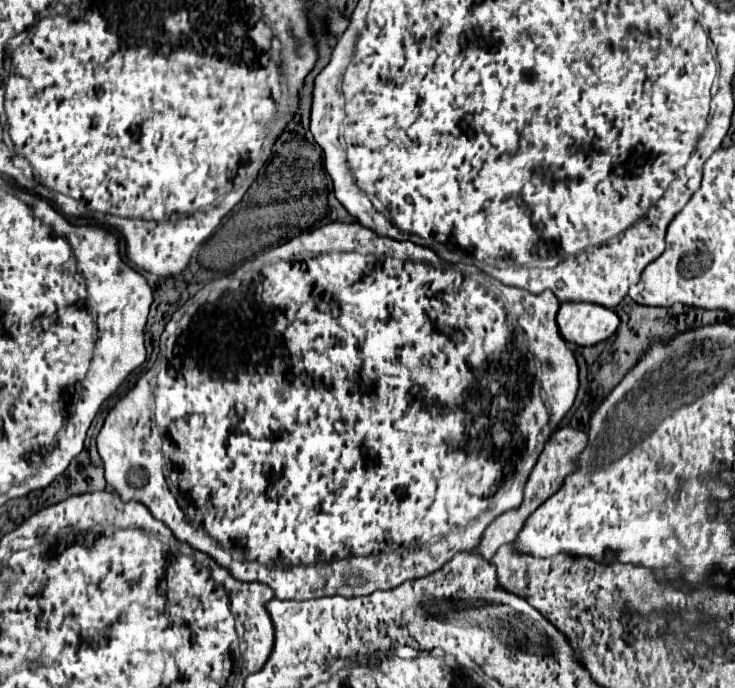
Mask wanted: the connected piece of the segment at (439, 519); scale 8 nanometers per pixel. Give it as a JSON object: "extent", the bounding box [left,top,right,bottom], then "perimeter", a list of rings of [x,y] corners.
{"extent":[97,221,579,599],"perimeter":[[[335,221],[335,223],[321,225],[313,231],[307,231],[307,233],[301,233],[301,235],[289,239],[283,245],[269,247],[267,251],[263,251],[263,253],[255,255],[253,259],[241,263],[231,273],[215,277],[197,295],[187,299],[173,313],[171,321],[167,323],[167,327],[161,335],[161,351],[159,351],[155,365],[151,367],[149,373],[145,373],[137,381],[137,385],[123,399],[117,401],[117,405],[109,411],[105,425],[101,427],[101,431],[97,435],[97,449],[99,449],[99,455],[105,463],[105,479],[117,491],[117,495],[123,501],[135,499],[135,501],[143,503],[151,511],[151,515],[155,519],[163,521],[181,543],[187,543],[193,549],[209,555],[211,559],[215,559],[217,565],[225,567],[239,581],[259,581],[259,583],[269,585],[277,599],[317,599],[317,597],[327,597],[327,595],[357,597],[357,595],[369,595],[377,589],[393,589],[393,587],[397,587],[409,579],[425,577],[425,575],[441,569],[441,565],[445,561],[449,561],[457,551],[475,549],[481,543],[483,531],[501,513],[521,505],[523,487],[531,475],[531,473],[525,473],[525,469],[535,467],[537,457],[543,451],[543,445],[547,443],[551,433],[559,427],[559,423],[563,421],[567,411],[573,407],[577,391],[579,391],[579,367],[577,367],[575,355],[571,353],[571,349],[567,347],[565,339],[559,333],[559,327],[555,321],[557,311],[559,311],[559,299],[549,291],[543,291],[541,295],[531,295],[531,293],[525,293],[517,287],[509,287],[497,279],[487,277],[485,273],[477,271],[477,267],[451,265],[451,263],[447,265],[447,261],[439,259],[433,249],[417,245],[413,241],[395,241],[391,237],[375,235],[371,229],[359,225],[357,221],[355,223],[337,223]]]}

